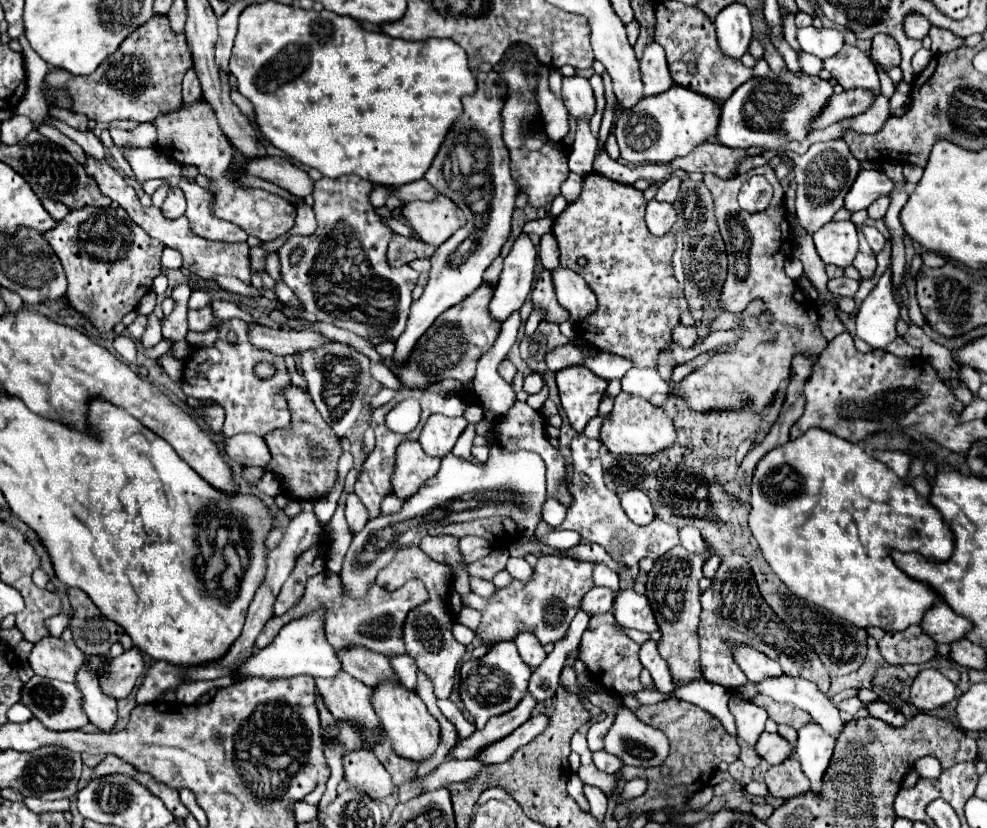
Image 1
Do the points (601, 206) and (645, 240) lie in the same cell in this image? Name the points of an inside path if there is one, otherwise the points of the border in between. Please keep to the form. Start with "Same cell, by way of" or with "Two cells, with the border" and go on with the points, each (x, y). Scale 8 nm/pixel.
Same cell, by way of (636, 227)

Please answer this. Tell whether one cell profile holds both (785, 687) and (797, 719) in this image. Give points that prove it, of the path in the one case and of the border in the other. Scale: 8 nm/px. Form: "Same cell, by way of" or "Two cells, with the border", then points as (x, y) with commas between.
Two cells, with the border (759, 695), (767, 696), (776, 702), (793, 704), (808, 712), (813, 719)

